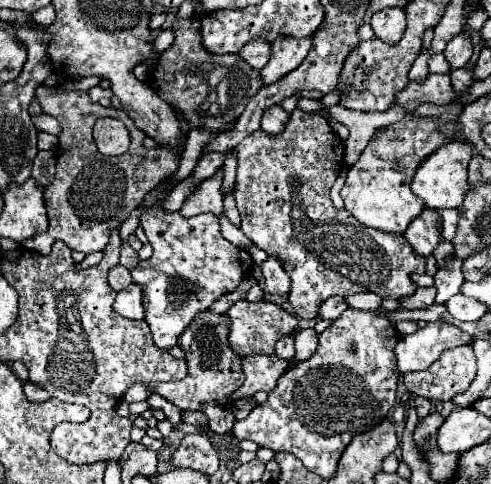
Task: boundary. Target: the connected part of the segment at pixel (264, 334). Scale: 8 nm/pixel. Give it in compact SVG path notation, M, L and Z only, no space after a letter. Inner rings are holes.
M238 300L230 306L226 316L230 318L228 344L240 358L248 356L248 354L274 354L274 344L282 336L286 336L298 328L298 318L294 314L288 314L278 304L272 304L266 300L260 300L256 304L252 304L248 300Z

